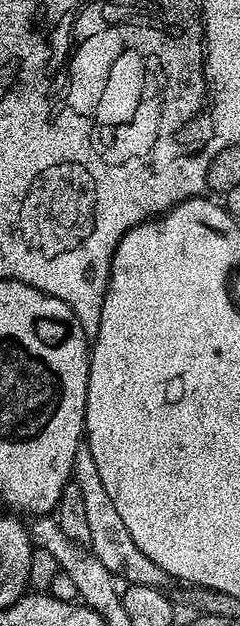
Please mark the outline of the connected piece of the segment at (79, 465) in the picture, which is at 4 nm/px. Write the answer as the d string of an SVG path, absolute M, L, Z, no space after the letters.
M85 443L78 445L76 459L73 461L72 479L74 484L80 487L83 492L83 502L86 509L88 522L89 539L87 541L89 551L104 564L114 576L121 578L127 584L156 587L163 590L167 584L171 584L172 578L167 575L162 568L136 547L132 540L124 519L117 514L116 507L112 506L112 499L108 496L108 491L104 489L101 482L100 473L96 468L96 461L92 458L91 449Z

